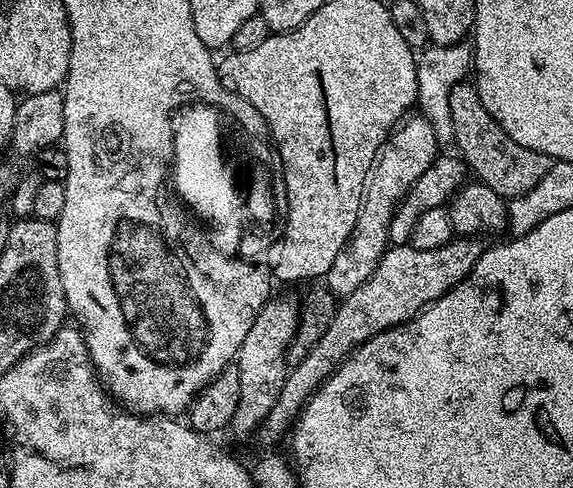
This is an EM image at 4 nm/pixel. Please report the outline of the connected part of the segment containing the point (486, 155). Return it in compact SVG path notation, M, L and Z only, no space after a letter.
M463 80L454 84L450 91L450 120L453 126L452 142L457 146L459 157L465 167L472 170L475 177L486 188L494 188L498 196L504 199L521 198L546 172L550 172L553 158L546 156L542 152L534 152L534 148L525 148L518 144L518 140L513 140L511 136L506 136L502 124L486 112L486 104L478 96L475 85L471 81Z

